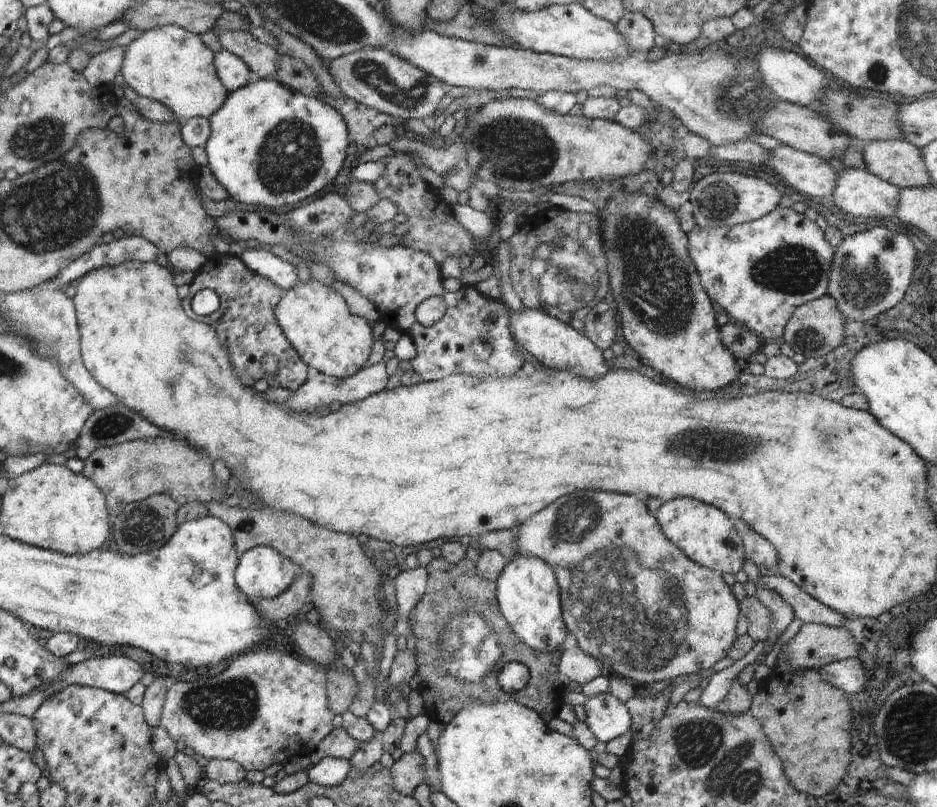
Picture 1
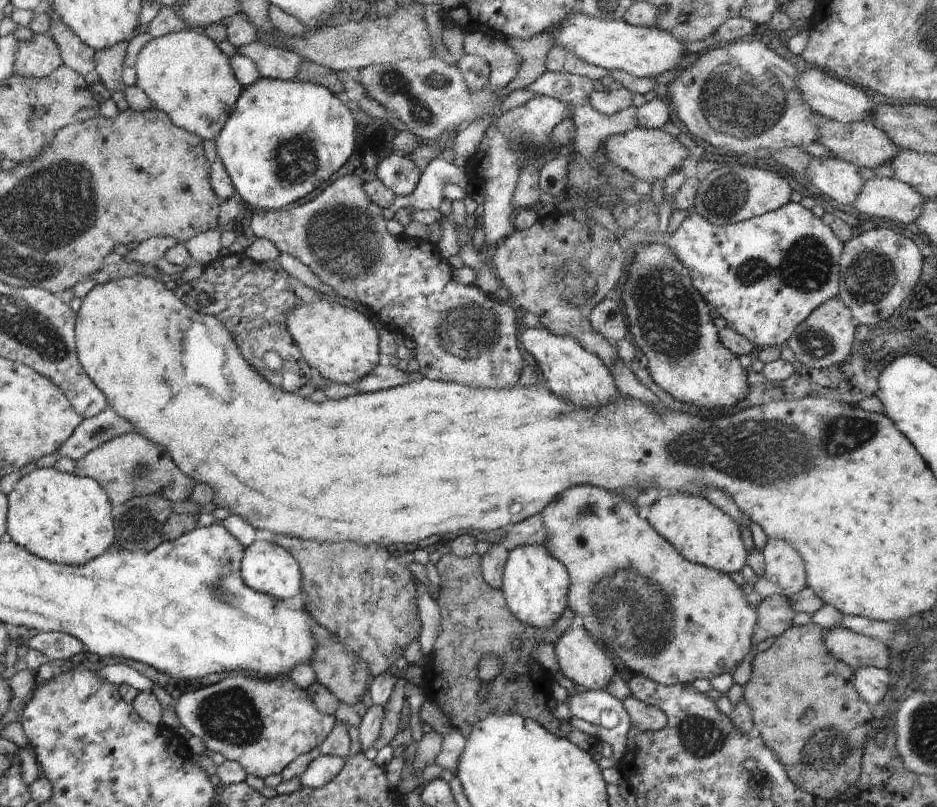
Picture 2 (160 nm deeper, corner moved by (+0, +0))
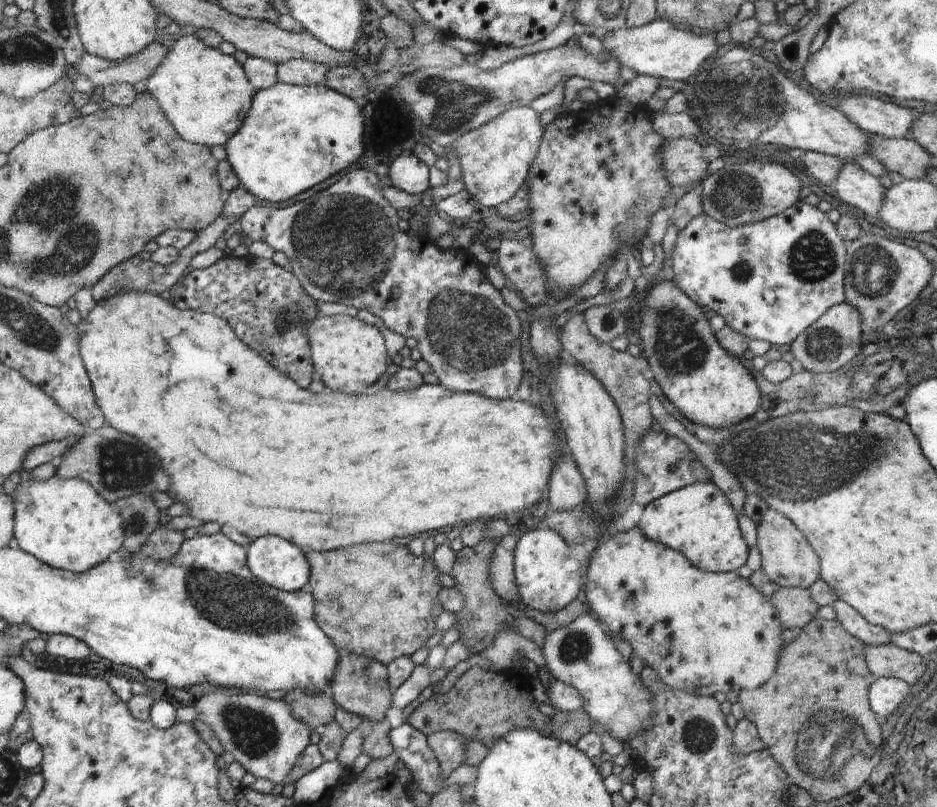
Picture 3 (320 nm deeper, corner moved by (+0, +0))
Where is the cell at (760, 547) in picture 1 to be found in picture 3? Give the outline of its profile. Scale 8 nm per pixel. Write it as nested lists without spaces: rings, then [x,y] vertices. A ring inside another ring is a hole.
[[[769,508],[757,523],[757,548],[761,554],[761,567],[766,580],[779,587],[802,587],[809,589],[820,578],[820,559],[800,529],[783,514]]]

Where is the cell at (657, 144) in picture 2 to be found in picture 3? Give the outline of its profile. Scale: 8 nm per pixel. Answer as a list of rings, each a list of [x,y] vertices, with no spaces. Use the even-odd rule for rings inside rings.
[[[693,138],[668,139],[664,150],[660,148],[660,168],[664,168],[664,178],[668,180],[668,184],[672,187],[687,186],[689,188],[701,184],[709,176],[709,163],[704,158],[704,150],[705,148],[700,146]]]

